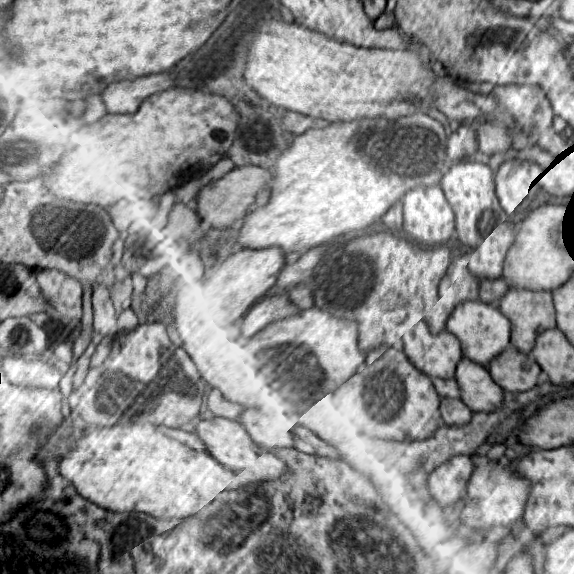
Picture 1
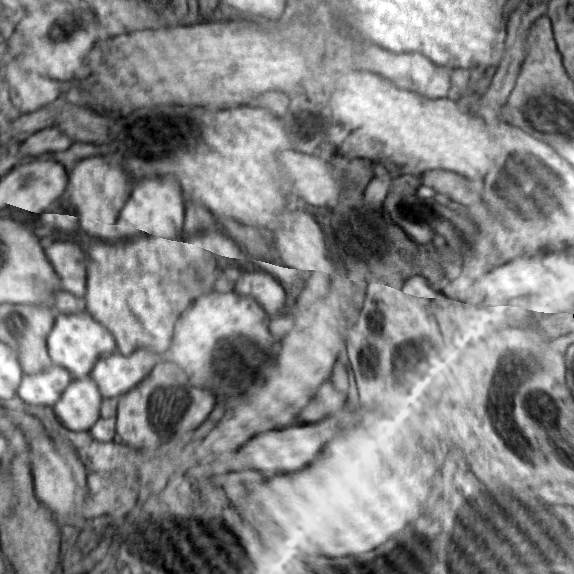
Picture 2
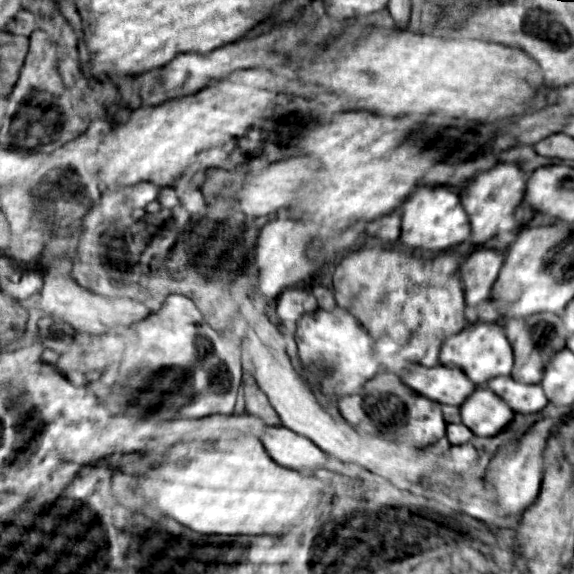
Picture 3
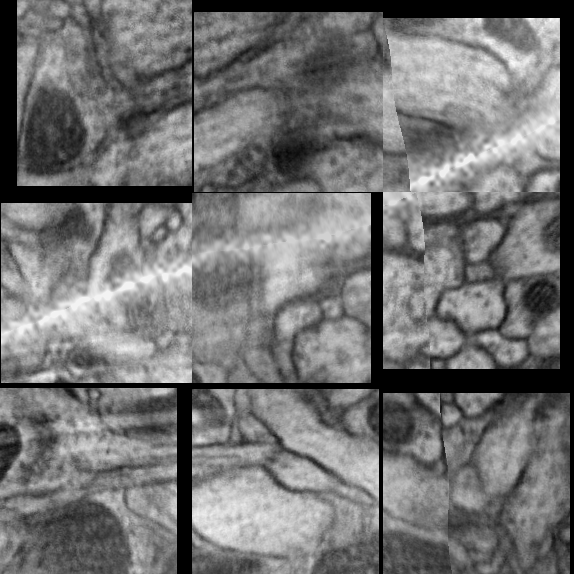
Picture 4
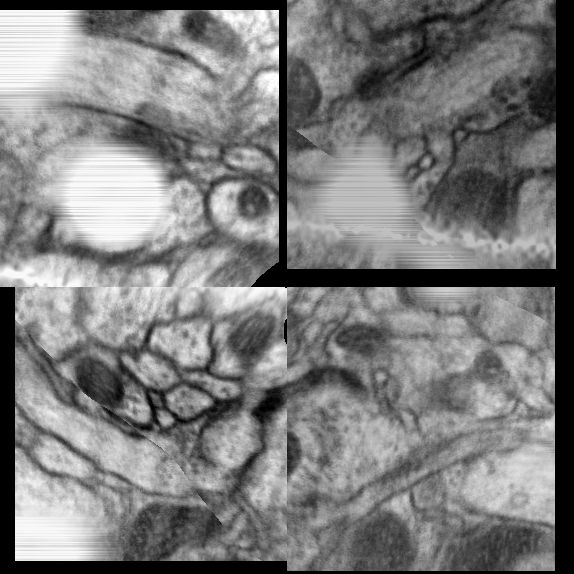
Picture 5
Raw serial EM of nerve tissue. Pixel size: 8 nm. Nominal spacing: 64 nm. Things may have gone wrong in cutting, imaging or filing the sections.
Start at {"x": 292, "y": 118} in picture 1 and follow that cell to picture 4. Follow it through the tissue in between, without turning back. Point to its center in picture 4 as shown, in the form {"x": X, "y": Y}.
{"x": 329, "y": 126}

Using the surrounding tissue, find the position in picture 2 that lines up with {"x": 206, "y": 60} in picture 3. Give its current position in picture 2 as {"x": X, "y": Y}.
{"x": 395, "y": 60}

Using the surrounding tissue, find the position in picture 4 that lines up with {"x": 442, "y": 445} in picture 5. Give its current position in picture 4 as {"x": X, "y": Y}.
{"x": 153, "y": 462}

